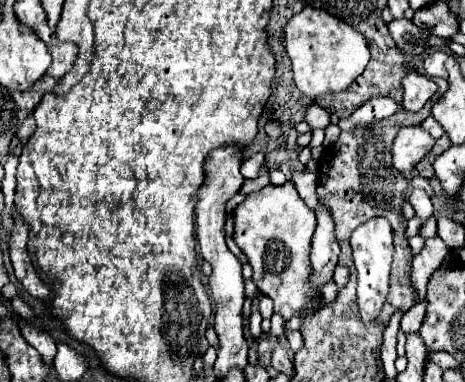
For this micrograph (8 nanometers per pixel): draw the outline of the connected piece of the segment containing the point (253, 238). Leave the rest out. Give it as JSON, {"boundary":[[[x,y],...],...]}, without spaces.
{"boundary":[[[292,182],[252,192],[234,210],[234,242],[248,256],[258,290],[272,298],[274,312],[284,320],[306,308],[306,296],[310,296],[310,286],[306,284],[306,276],[310,276],[308,254],[314,230],[316,216],[298,196]]]}

